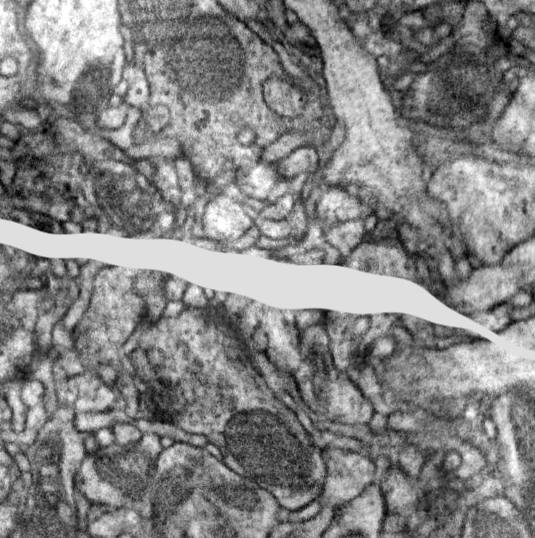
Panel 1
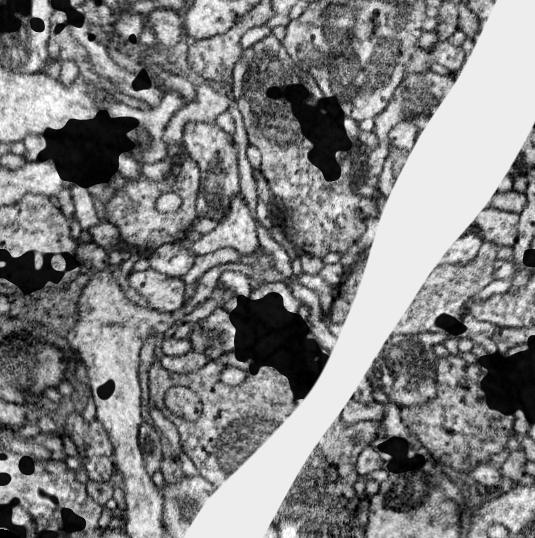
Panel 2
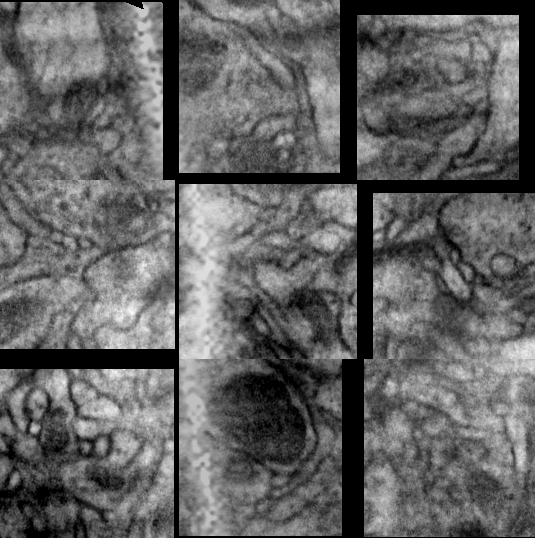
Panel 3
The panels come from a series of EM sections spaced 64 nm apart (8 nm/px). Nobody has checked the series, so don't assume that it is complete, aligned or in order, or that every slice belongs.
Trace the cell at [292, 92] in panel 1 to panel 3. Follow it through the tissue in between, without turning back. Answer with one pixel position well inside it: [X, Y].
[262, 93]

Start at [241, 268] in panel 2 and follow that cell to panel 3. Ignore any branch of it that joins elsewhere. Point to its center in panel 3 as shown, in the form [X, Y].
[307, 221]

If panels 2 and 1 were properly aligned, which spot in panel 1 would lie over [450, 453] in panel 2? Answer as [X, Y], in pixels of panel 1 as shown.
[70, 130]

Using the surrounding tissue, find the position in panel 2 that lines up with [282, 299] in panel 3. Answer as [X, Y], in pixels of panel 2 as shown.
[243, 218]

